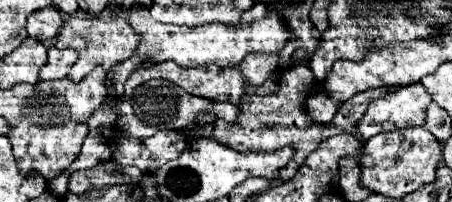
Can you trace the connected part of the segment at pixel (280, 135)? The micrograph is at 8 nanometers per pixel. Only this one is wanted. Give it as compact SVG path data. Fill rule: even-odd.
M295 65L291 69L285 71L275 71L273 75L269 75L269 79L265 79L263 85L251 85L245 89L243 101L241 101L241 115L235 123L227 123L223 119L217 119L213 123L213 137L215 141L219 141L221 145L227 145L231 149L247 152L272 152L285 146L295 147L293 159L287 163L285 169L281 169L281 179L289 181L301 167L301 163L307 159L307 155L311 151L315 151L319 147L321 141L329 139L331 135L337 133L355 133L357 123L363 119L369 103L375 97L383 97L387 93L397 91L399 87L379 87L379 89L369 89L363 93L357 93L355 97L351 97L349 101L345 101L341 105L341 109L337 111L335 119L329 125L315 125L309 121L299 119L299 111L305 109L305 101L307 97L313 93L313 83L317 83L313 79L313 73L307 69L307 65Z

